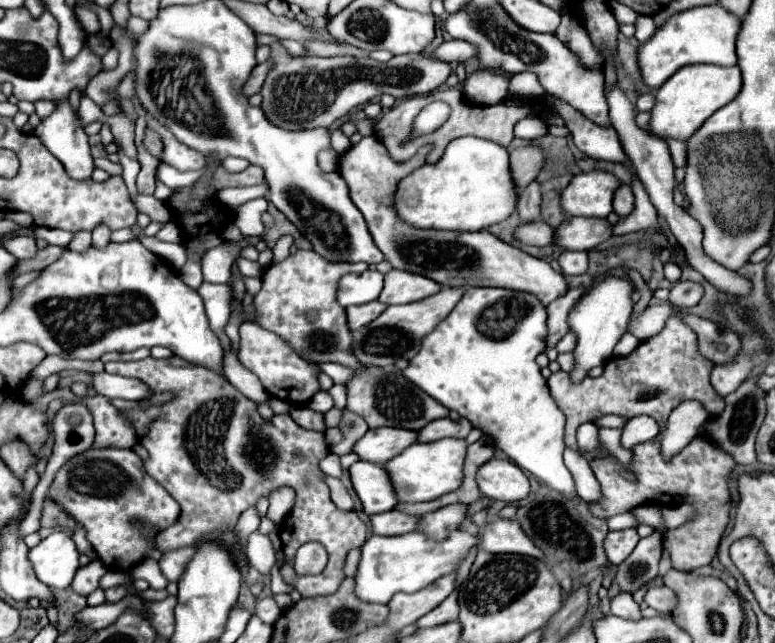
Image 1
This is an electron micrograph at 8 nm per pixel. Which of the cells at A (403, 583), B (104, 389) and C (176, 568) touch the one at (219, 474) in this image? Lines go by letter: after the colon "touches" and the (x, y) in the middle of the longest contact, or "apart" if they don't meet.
A: touches (365, 541)
B: touches (130, 377)
C: touches (179, 548)

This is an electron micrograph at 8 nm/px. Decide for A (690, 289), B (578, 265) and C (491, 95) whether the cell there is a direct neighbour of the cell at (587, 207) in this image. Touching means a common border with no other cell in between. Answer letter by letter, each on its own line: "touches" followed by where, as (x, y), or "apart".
A: apart
B: apart
C: apart

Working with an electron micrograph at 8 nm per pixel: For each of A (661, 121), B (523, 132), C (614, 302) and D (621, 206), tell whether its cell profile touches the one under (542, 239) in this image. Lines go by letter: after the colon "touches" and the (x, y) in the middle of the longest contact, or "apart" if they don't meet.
A: apart
B: apart
C: apart
D: apart

